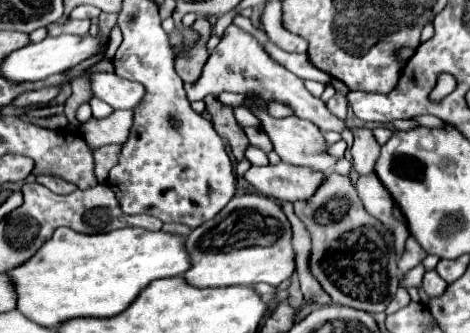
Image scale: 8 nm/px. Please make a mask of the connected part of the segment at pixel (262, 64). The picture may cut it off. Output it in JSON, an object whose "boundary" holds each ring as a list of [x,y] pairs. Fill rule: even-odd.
{"boundary":[[[230,25],[226,29],[226,43],[220,43],[214,53],[210,55],[202,77],[196,83],[185,83],[186,97],[188,101],[198,101],[204,99],[206,95],[220,95],[222,91],[230,91],[230,93],[242,93],[242,95],[258,95],[260,99],[264,99],[266,103],[276,101],[282,103],[286,107],[292,109],[292,113],[300,119],[308,119],[312,121],[318,129],[322,131],[342,131],[344,129],[344,121],[334,119],[334,115],[330,115],[326,111],[326,105],[322,99],[314,99],[300,77],[296,77],[294,73],[290,73],[286,67],[278,65],[262,47],[260,43],[246,31],[242,31],[240,27]]]}

